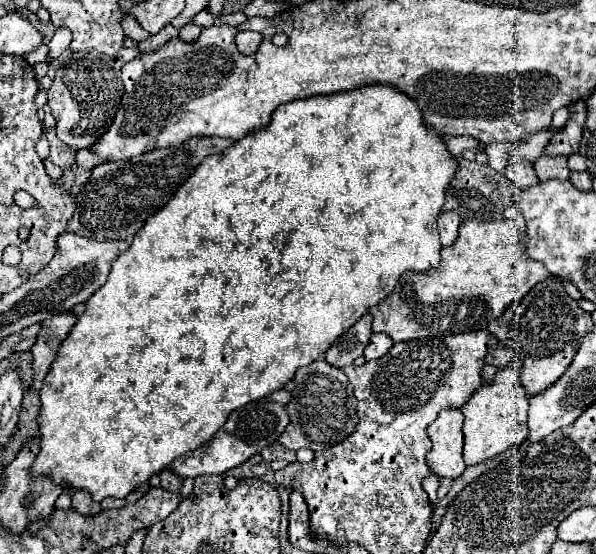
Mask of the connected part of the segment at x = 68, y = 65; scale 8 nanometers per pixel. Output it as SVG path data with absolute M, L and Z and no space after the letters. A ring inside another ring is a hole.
M125 47L117 57L107 57L95 51L81 51L71 53L61 61L61 67L57 69L53 85L49 89L49 107L53 117L57 119L57 137L67 147L77 151L87 149L111 127L111 121L115 119L119 101L123 97L121 67L135 55L139 55L137 47Z

